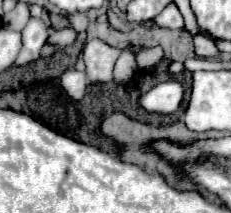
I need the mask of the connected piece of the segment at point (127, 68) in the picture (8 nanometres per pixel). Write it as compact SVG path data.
M127 49L121 53L121 57L117 59L115 63L115 81L117 83L129 83L133 79L133 75L139 71L139 65L137 65L137 53Z

